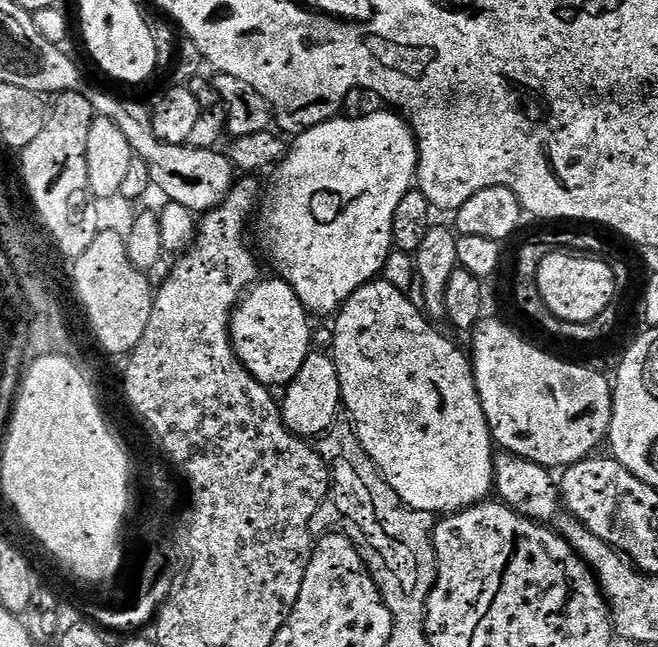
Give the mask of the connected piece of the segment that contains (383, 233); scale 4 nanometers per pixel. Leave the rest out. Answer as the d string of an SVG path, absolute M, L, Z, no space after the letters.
M377 110L360 118L348 118L343 114L337 115L318 126L306 129L305 132L299 133L293 140L296 141L293 142L292 149L290 147L287 149L286 155L279 161L275 171L272 172L277 171L273 174L268 189L265 192L263 189L262 207L259 209L259 212L261 211L260 224L264 228L268 228L270 235L276 236L276 245L272 248L272 264L276 267L275 275L292 287L294 294L300 299L300 303L304 305L309 313L329 312L329 314L332 314L364 284L371 284L385 271L389 253L394 248L392 218L398 204L402 202L403 196L414 188L414 181L416 180L416 169L418 167L416 138L409 121L405 120L403 116L392 110Z

